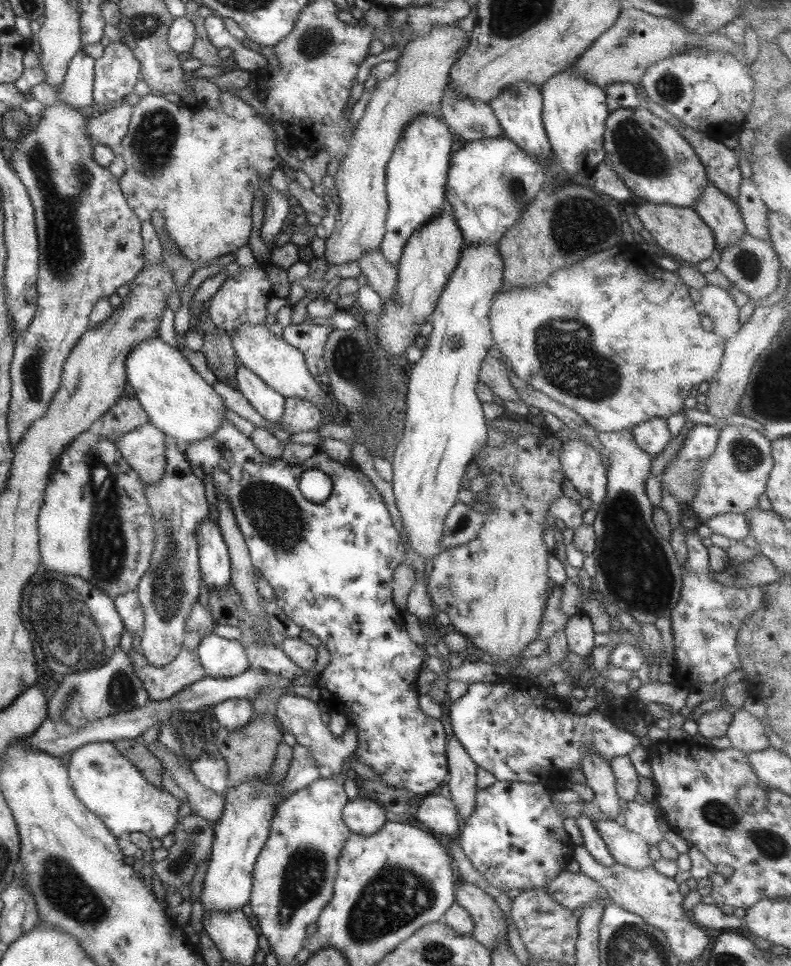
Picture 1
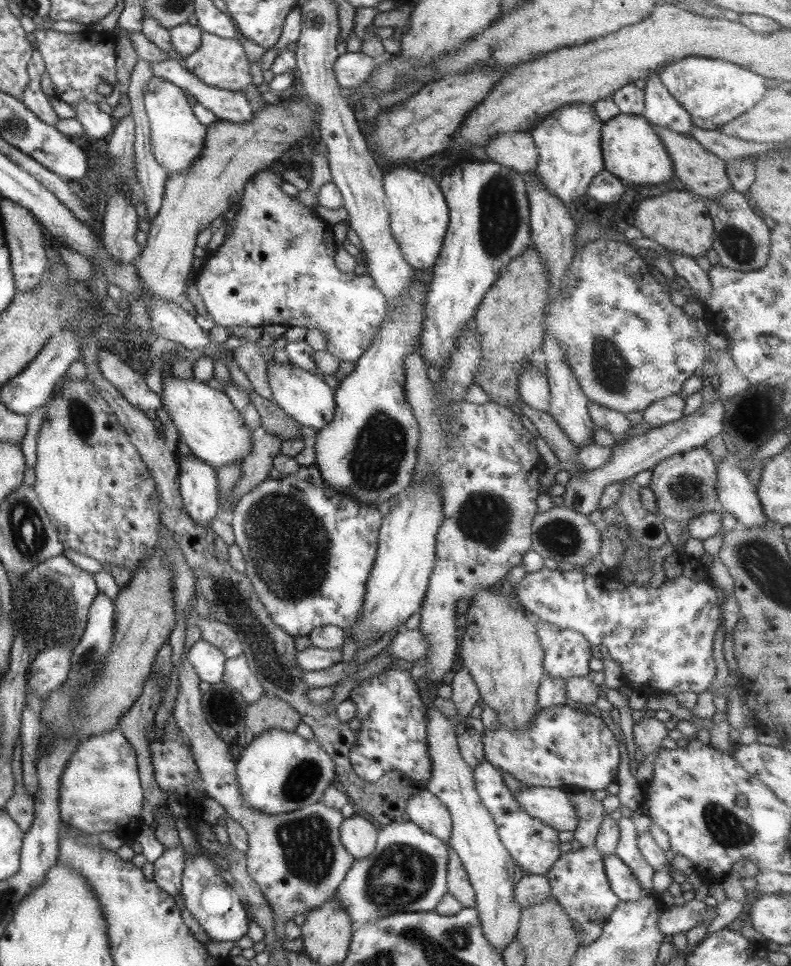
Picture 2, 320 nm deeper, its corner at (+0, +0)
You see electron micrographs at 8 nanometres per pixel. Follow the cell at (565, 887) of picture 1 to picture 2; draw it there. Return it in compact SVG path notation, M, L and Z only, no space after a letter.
M519 874L512 891L520 909L543 904L545 898L553 900L545 875Z

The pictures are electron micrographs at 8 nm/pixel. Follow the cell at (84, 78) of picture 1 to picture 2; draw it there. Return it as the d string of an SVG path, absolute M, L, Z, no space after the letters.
M80 100L75 106L75 119L83 127L84 133L91 140L107 136L111 129L111 116L103 113L95 103Z

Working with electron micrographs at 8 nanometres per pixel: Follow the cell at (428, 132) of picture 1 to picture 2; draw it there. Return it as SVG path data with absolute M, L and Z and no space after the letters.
M401 164L383 171L382 185L387 200L389 228L402 257L412 269L430 274L449 223L448 208L440 188L425 173Z

